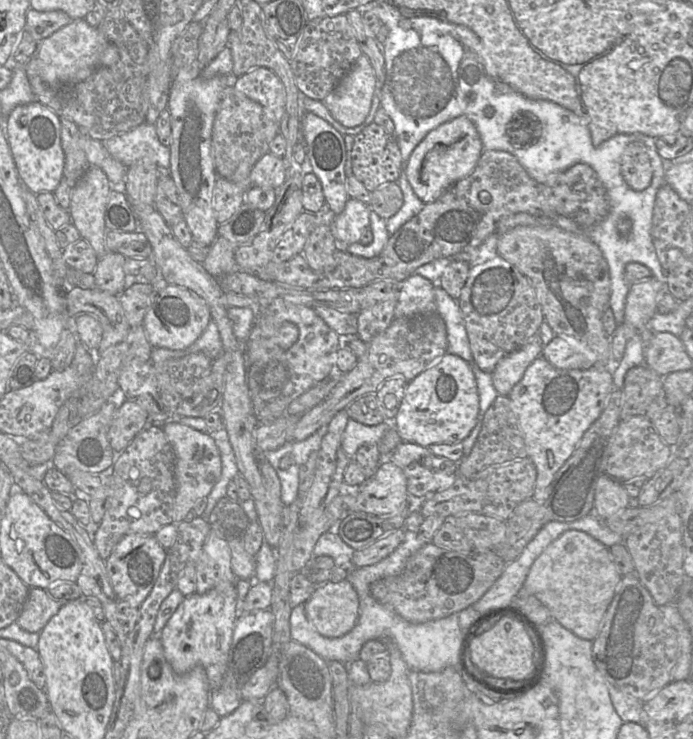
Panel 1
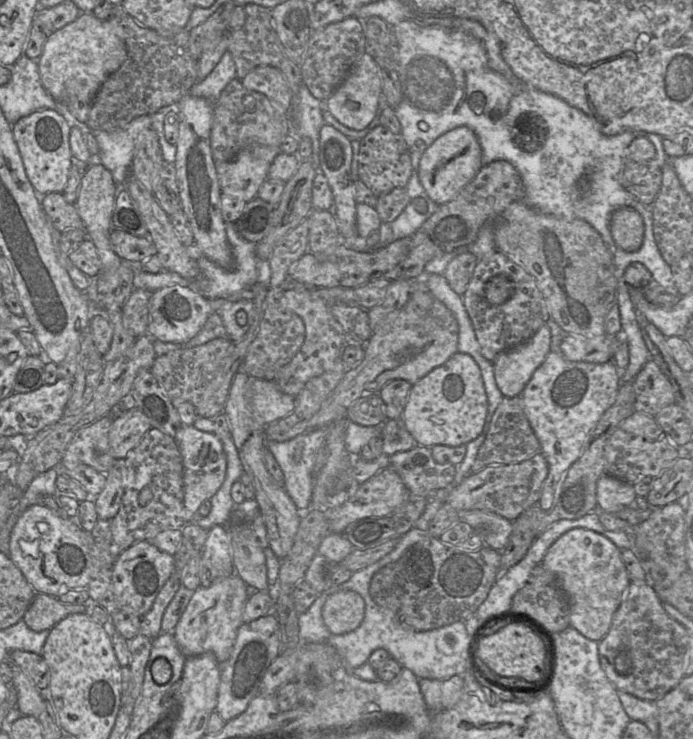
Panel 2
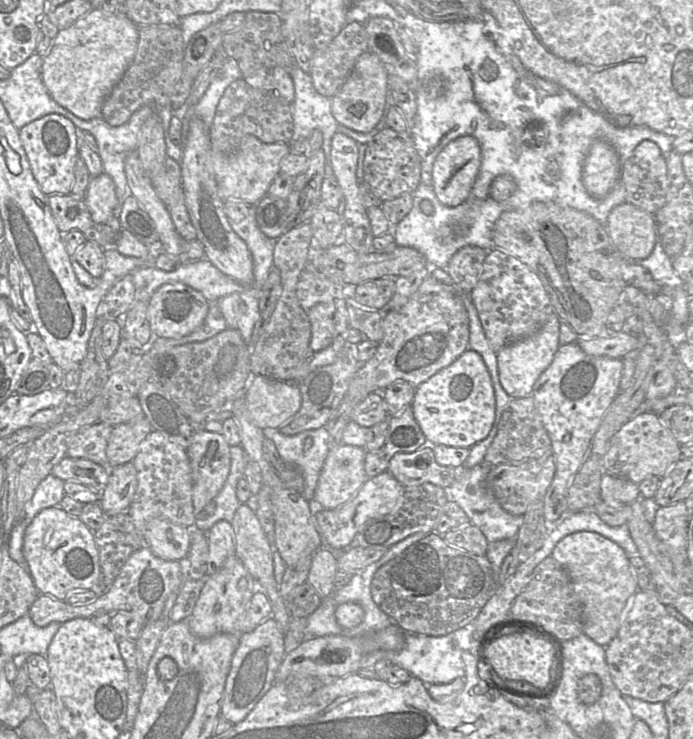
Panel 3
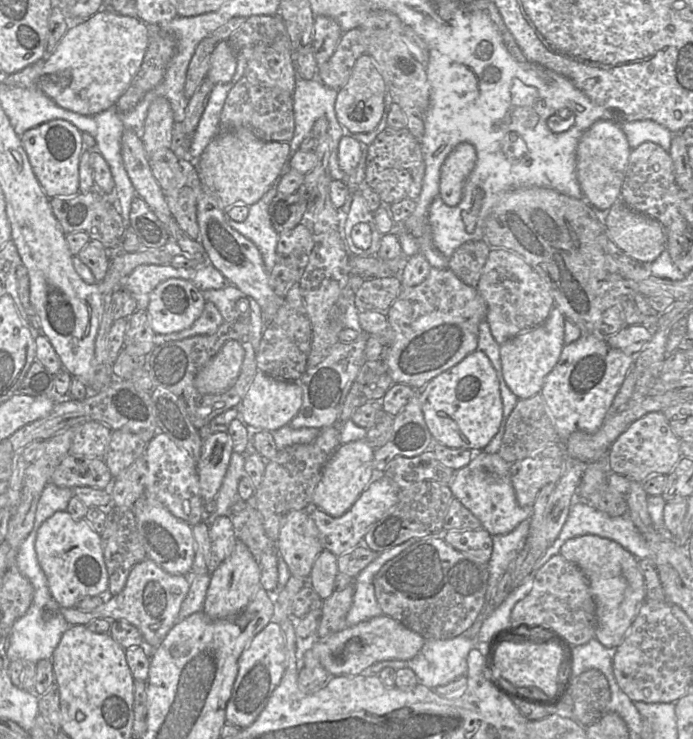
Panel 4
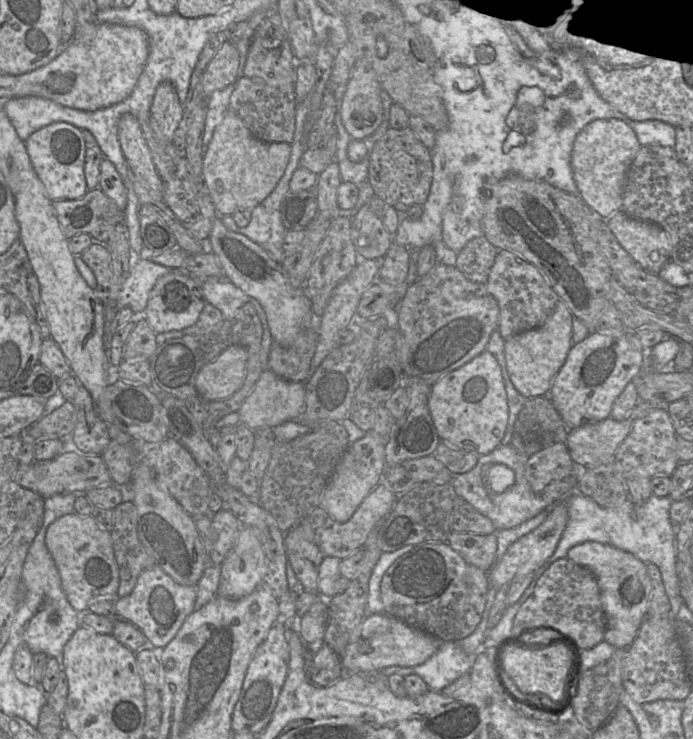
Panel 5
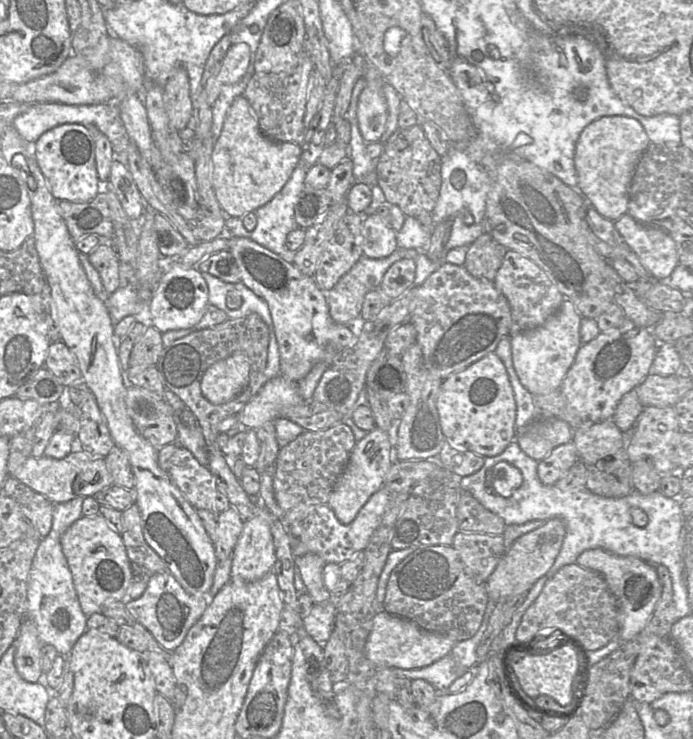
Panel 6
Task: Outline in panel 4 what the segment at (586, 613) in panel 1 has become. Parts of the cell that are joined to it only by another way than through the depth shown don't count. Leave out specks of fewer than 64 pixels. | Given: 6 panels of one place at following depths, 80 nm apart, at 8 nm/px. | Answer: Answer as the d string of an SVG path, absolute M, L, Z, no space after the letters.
M591 534L567 540L559 555L577 565L588 579L596 606L595 638L608 649L617 648L629 632L639 607L646 600L638 559L618 543Z

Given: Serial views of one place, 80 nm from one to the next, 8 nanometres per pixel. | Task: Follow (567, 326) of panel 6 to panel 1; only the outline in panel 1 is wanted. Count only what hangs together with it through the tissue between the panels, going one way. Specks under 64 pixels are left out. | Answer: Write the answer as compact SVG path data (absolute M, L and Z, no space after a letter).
M536 333L526 345L502 358L492 373L493 385L501 396L508 396L523 378L529 365L541 356L544 345Z

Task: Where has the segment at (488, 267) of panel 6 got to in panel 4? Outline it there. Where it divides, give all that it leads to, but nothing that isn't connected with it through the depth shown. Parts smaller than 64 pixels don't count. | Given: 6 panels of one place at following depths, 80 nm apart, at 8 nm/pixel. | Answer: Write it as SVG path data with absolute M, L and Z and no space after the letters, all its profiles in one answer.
M485 240L464 243L453 253L448 268L463 283L476 288L490 251Z

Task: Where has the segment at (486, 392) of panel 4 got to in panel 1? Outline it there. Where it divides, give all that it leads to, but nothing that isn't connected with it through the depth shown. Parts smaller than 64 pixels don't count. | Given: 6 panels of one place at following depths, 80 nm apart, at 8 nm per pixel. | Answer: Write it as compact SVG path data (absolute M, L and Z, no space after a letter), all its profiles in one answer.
M446 353L434 365L409 381L397 415L386 419L390 427L395 427L403 442L415 443L423 447L433 444L455 444L462 442L477 424L479 395L474 373L469 364L459 356Z

